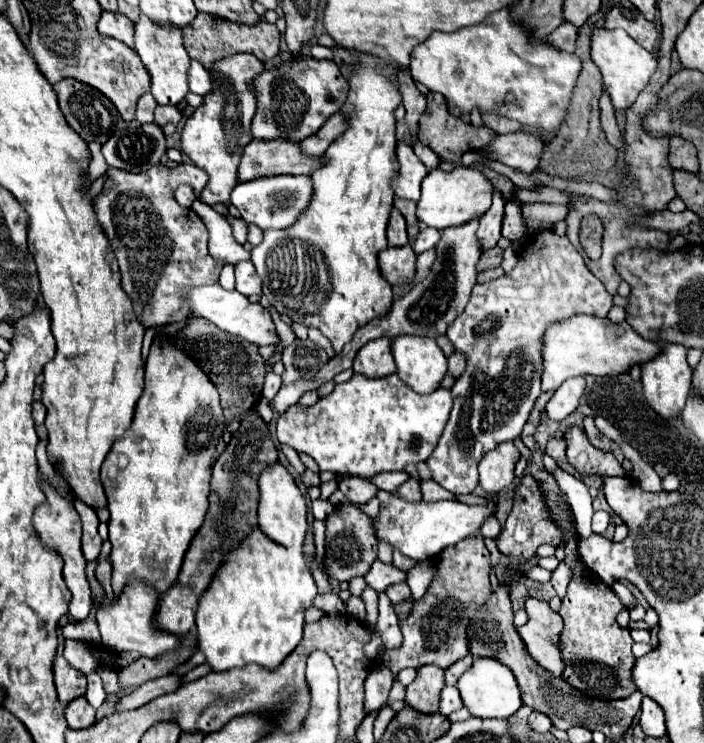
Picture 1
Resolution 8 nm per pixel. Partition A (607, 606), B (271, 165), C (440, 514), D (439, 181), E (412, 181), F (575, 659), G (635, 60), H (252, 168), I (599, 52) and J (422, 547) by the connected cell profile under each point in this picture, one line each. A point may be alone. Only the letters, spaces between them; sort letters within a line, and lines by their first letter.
A F
B H
C J
D
E
G I

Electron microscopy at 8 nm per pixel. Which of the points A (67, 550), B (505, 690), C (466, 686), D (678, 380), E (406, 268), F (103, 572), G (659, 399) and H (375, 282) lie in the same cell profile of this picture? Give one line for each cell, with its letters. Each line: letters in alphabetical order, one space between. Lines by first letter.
A
B C
D G
E
F
H

